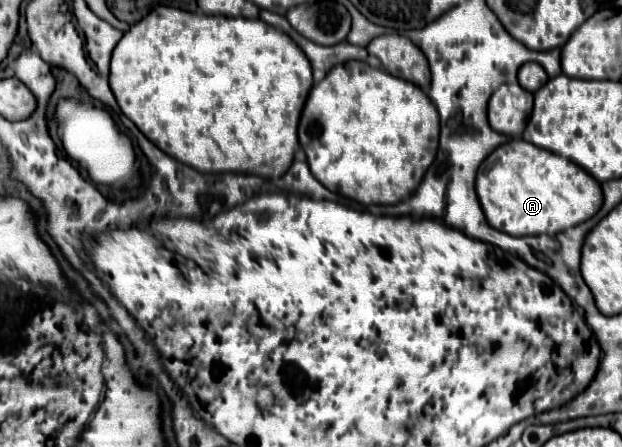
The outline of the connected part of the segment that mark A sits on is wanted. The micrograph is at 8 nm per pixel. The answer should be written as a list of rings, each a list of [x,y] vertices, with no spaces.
[[[524,140],[498,146],[480,166],[476,192],[492,228],[512,236],[556,236],[590,220],[602,206],[600,182],[572,160],[536,148]]]

